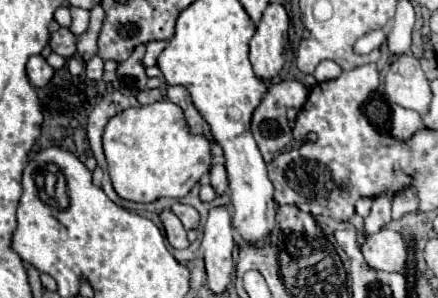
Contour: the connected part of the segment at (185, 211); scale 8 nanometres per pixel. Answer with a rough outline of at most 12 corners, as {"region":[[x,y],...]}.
{"region":[[173,203],[173,213],[183,227],[197,229],[199,213],[185,203]]}

